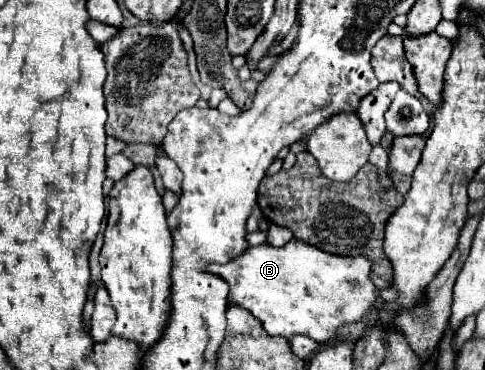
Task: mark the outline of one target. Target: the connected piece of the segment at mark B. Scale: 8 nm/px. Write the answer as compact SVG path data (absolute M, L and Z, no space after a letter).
M291 240L281 248L269 244L249 248L223 266L211 264L209 272L229 282L229 302L257 316L271 336L303 334L319 344L333 340L341 326L363 322L379 298L377 286L369 280L369 258L327 254L301 240Z

